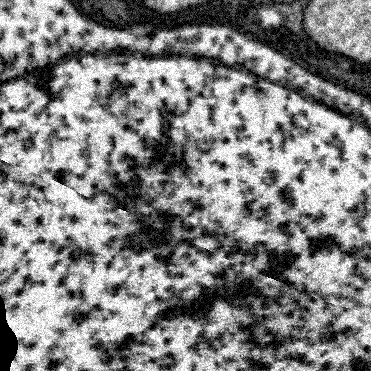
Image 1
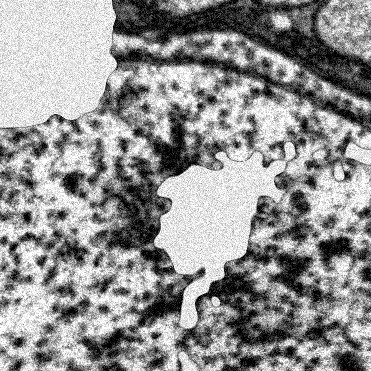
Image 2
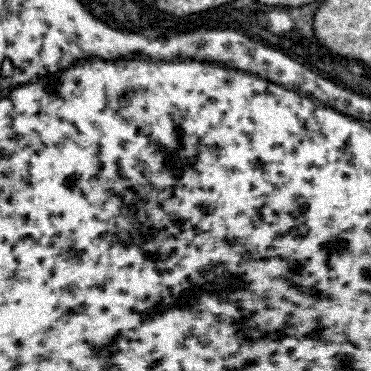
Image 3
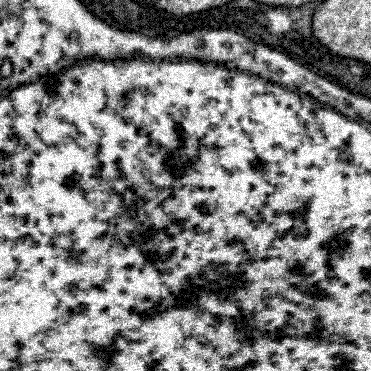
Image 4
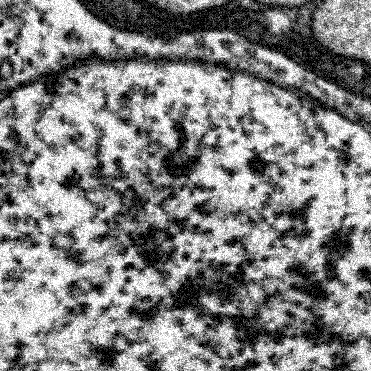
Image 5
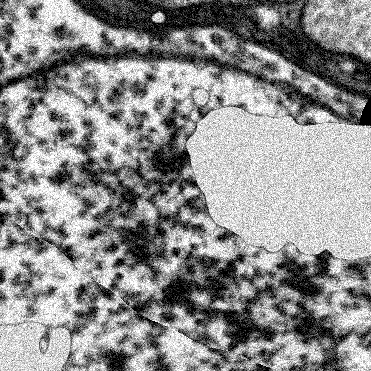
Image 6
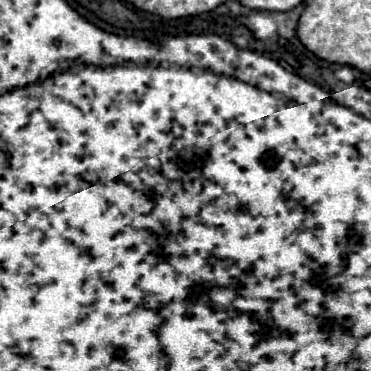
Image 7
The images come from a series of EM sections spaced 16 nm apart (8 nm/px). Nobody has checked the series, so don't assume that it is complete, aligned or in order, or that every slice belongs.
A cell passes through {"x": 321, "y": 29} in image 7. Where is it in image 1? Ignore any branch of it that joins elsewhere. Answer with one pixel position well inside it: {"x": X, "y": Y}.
{"x": 365, "y": 11}

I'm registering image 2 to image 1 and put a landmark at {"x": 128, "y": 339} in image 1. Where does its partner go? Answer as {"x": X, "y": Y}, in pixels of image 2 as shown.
{"x": 117, "y": 335}

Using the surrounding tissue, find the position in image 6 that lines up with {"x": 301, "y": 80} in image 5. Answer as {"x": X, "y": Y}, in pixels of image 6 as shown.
{"x": 291, "y": 76}

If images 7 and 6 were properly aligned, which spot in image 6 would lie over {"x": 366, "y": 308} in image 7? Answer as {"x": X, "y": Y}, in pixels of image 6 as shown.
{"x": 344, "y": 309}

